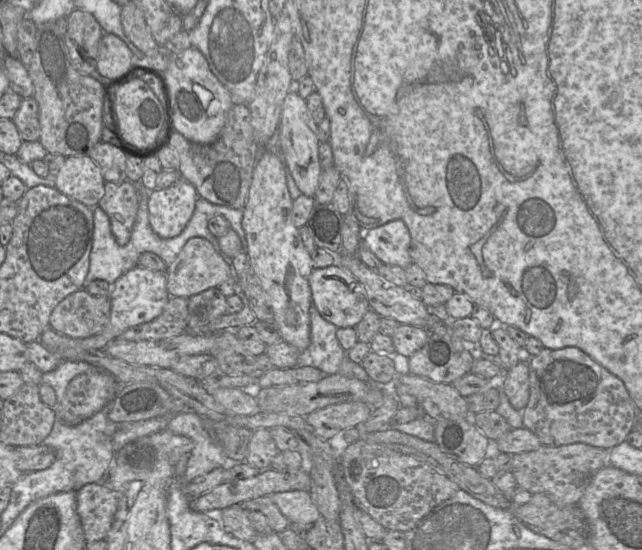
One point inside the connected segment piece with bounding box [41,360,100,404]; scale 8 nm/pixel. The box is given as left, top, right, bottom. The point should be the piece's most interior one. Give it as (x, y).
(59, 378)

